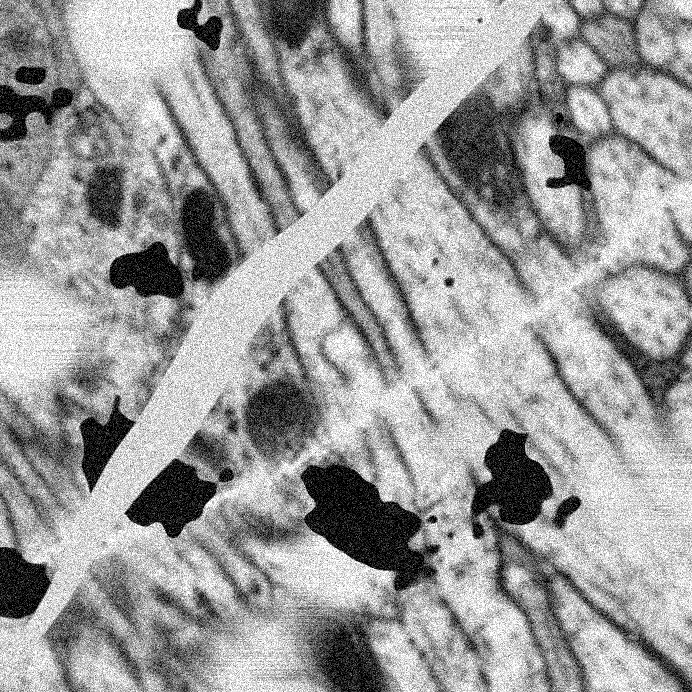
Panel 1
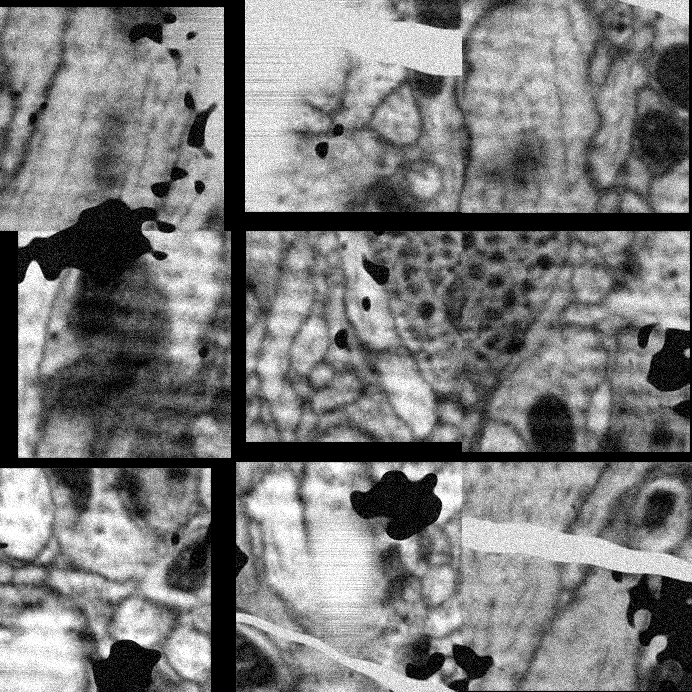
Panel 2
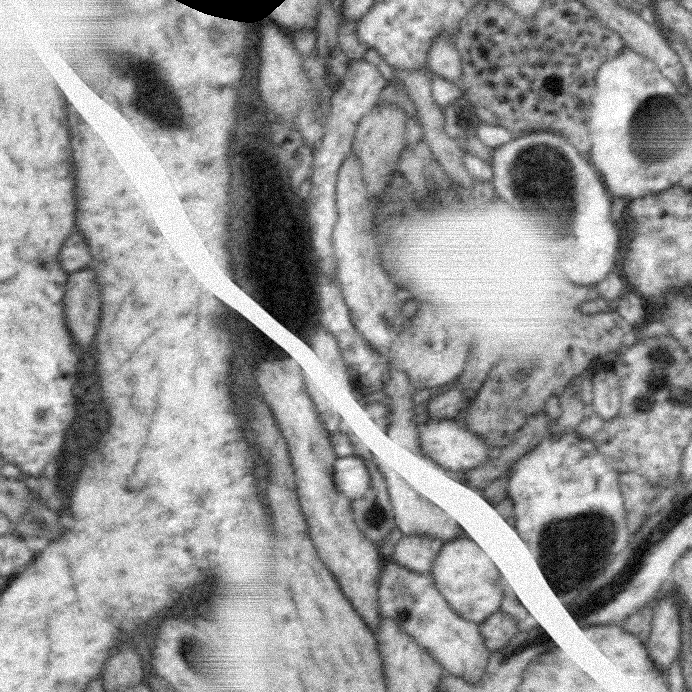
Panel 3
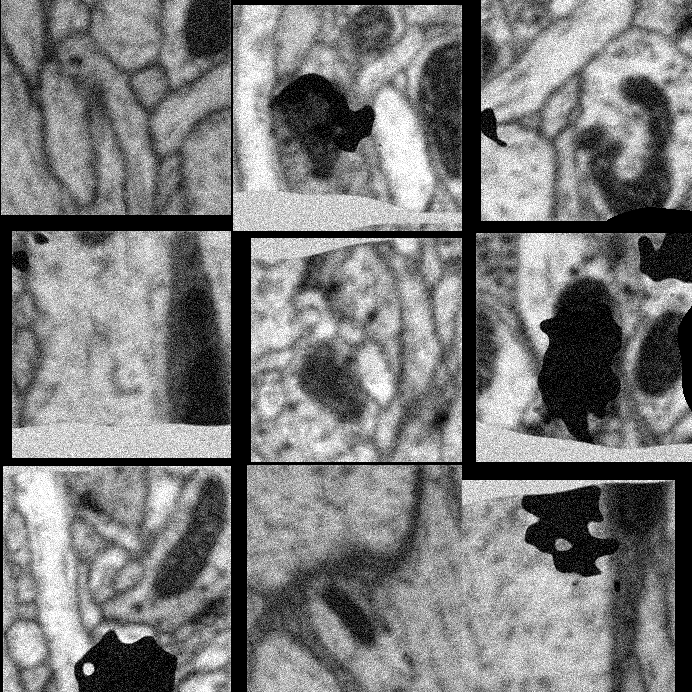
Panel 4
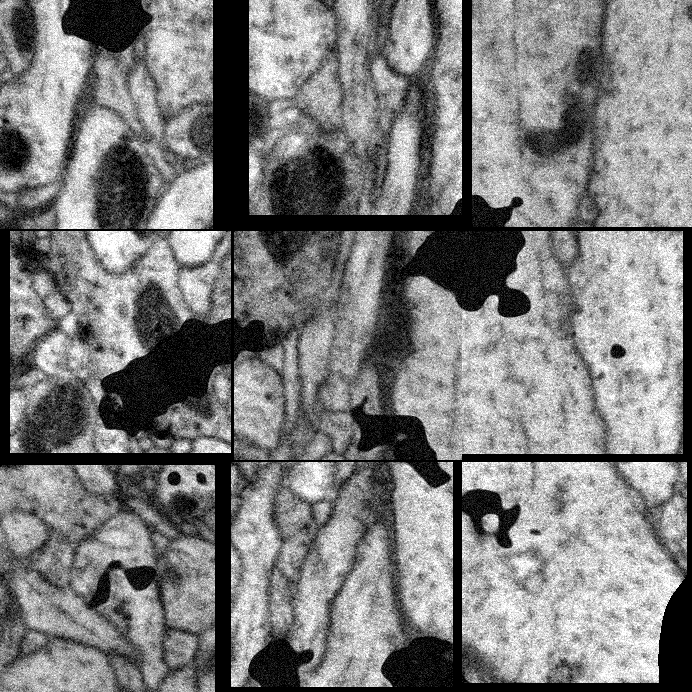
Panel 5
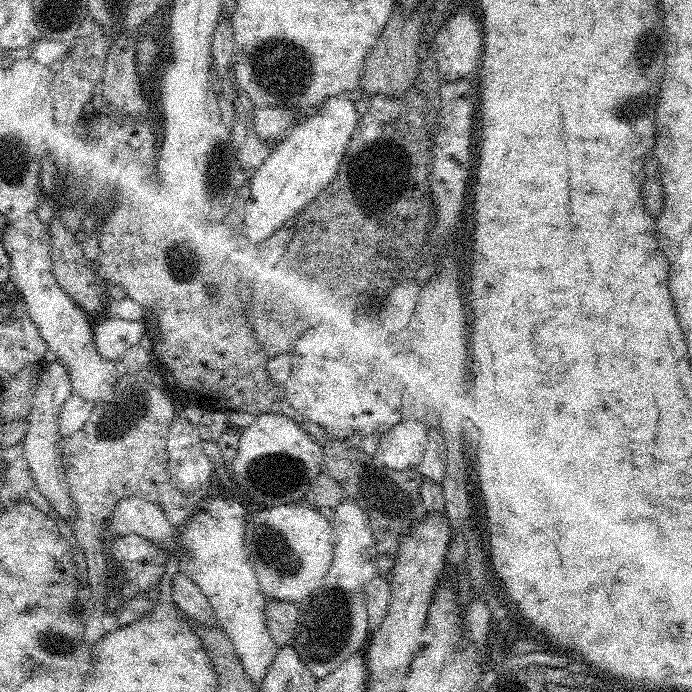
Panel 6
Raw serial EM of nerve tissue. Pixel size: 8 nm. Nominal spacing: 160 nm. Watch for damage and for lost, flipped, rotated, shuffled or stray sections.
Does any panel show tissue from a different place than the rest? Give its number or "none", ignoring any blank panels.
1

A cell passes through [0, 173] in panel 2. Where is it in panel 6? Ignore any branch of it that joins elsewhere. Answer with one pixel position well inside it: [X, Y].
[402, 448]

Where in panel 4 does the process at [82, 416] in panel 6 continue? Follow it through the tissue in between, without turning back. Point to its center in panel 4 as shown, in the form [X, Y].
[374, 377]

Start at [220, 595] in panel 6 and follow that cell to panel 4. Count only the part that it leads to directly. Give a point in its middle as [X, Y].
[213, 5]

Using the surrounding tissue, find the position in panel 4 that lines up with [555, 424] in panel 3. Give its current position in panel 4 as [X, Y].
[201, 626]

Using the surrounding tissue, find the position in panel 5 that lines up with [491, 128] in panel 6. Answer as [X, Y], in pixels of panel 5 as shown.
[428, 147]

